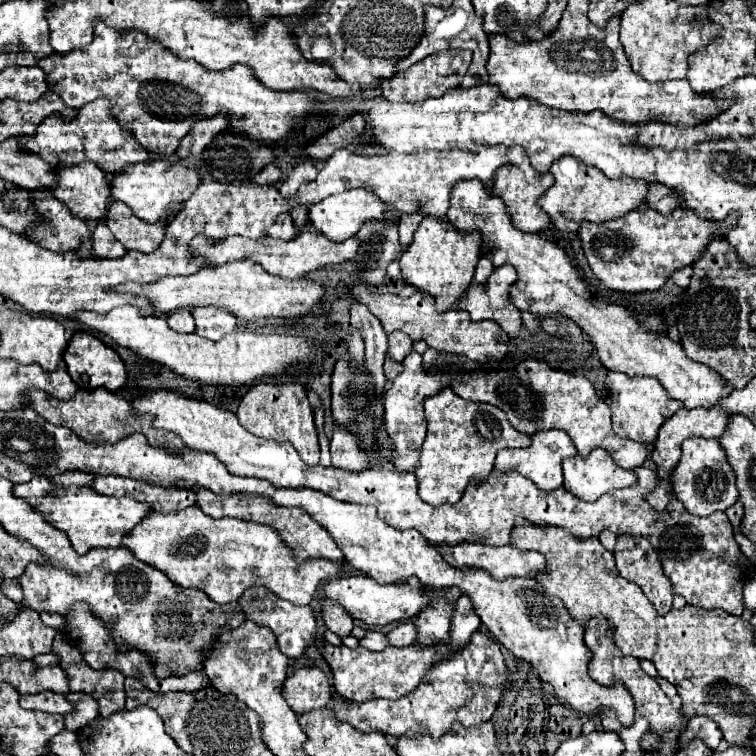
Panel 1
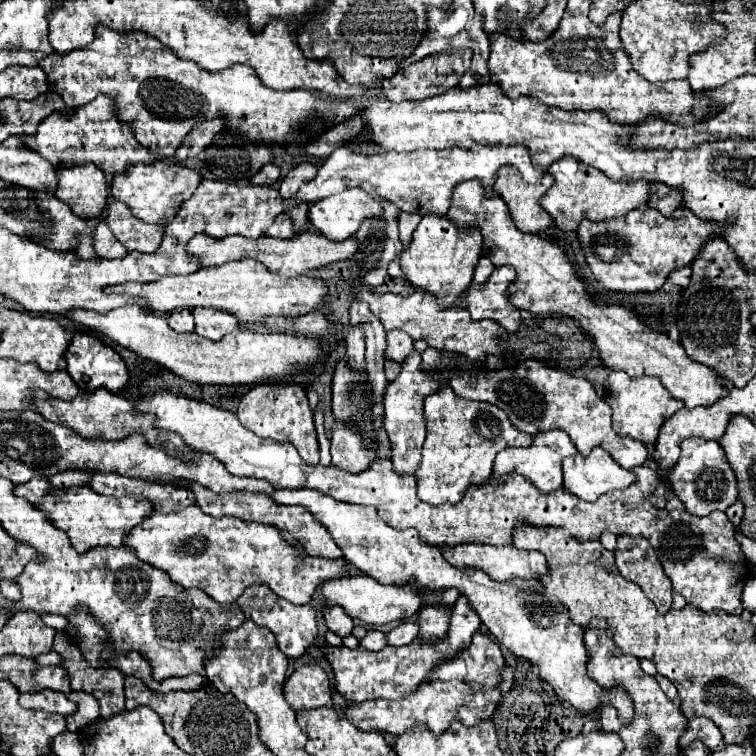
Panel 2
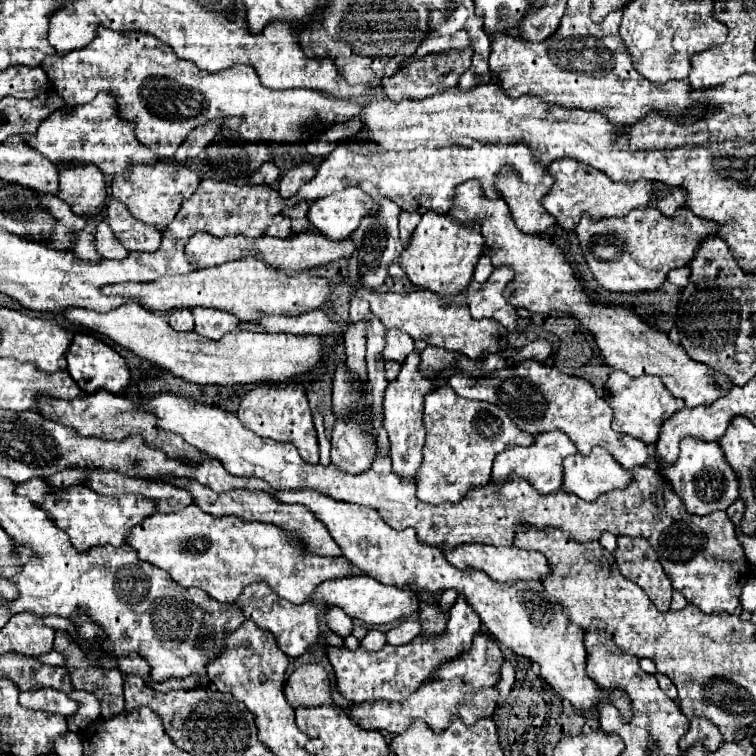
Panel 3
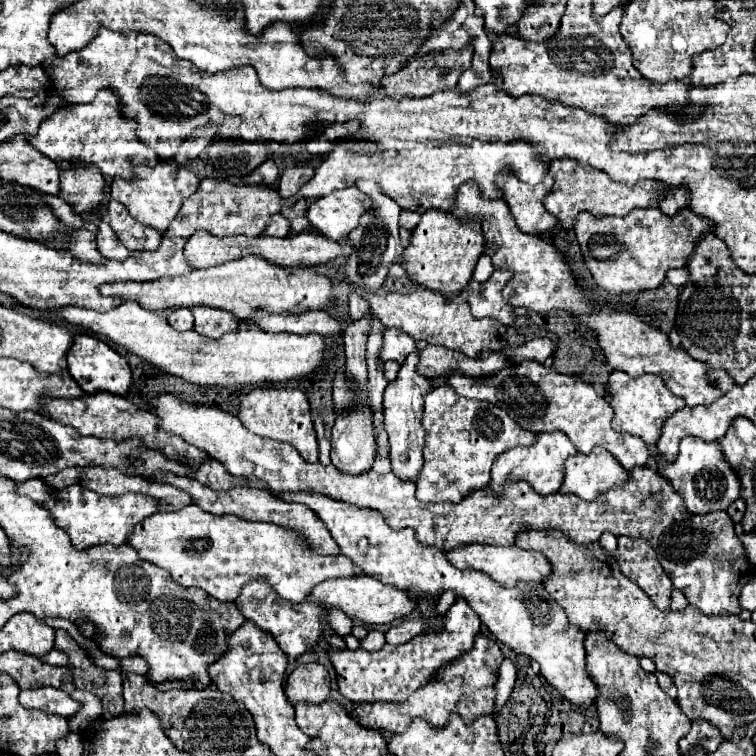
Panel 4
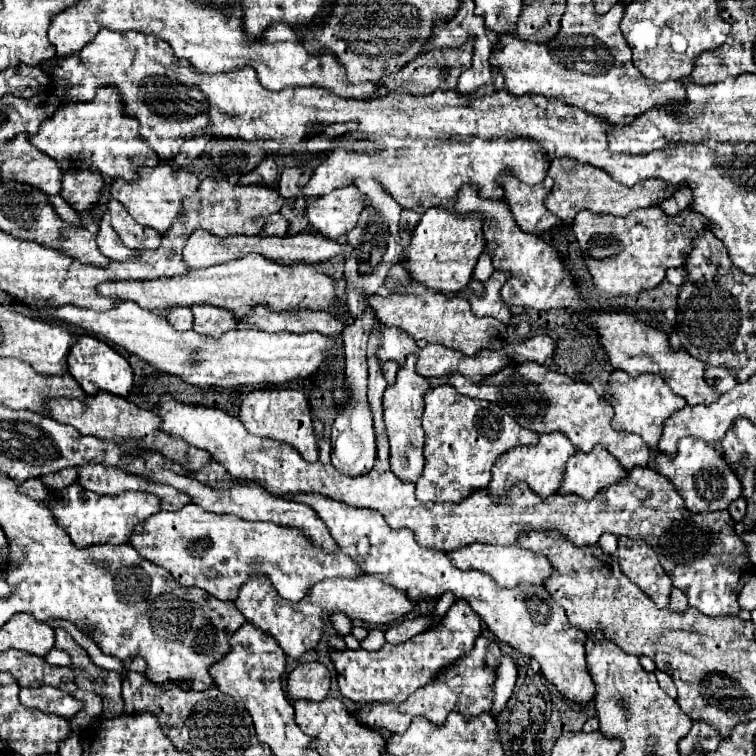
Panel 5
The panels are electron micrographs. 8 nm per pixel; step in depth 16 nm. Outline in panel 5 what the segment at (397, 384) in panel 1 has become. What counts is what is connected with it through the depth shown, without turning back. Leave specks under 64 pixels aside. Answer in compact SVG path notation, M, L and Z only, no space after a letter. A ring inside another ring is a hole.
M410 354L396 376L396 382L390 384L384 392L384 424L390 438L390 464L392 464L392 472L406 482L416 482L424 468L422 412L424 412L424 394L430 388L428 380L420 376L414 370L414 366L416 366L416 356Z

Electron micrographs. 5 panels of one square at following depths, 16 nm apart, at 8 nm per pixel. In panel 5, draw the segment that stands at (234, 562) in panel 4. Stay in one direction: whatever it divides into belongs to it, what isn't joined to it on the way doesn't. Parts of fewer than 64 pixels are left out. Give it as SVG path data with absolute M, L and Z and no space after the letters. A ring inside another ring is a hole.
M188 504L176 512L158 512L156 516L150 516L148 520L144 520L144 524L136 526L136 532L132 532L132 540L128 542L140 552L140 556L168 570L176 582L184 586L198 586L206 590L208 594L212 594L214 598L224 600L224 602L236 600L236 592L240 592L242 584L246 584L256 574L266 576L270 584L274 586L274 590L282 598L292 600L292 602L298 602L300 598L304 598L308 588L312 588L312 584L320 580L336 578L336 576L358 578L362 574L360 566L342 550L334 554L326 554L320 548L312 546L312 542L296 528L284 528L272 522L246 522L238 516L228 516L228 514L218 516L218 514L204 512L196 504Z

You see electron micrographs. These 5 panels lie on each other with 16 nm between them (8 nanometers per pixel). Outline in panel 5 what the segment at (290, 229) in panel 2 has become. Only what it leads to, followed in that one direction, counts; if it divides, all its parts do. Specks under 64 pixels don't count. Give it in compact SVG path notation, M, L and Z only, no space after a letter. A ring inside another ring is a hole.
M272 214L260 236L286 236L288 228L290 228L290 222L284 216Z

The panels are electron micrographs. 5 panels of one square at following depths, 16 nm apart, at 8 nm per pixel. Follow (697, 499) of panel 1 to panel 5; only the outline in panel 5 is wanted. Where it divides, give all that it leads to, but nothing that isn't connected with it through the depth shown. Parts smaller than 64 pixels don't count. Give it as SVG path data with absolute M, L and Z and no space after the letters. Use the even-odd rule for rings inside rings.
M682 438L678 444L676 458L666 458L664 454L656 454L656 470L666 476L676 492L684 498L688 512L712 512L712 510L726 510L736 498L740 498L742 484L722 452L716 444L708 444L700 438Z

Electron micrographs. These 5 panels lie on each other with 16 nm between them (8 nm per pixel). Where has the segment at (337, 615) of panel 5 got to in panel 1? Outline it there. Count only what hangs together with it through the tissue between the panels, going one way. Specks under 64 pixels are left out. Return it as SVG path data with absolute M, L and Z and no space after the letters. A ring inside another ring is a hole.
M324 598L320 602L320 612L322 612L322 618L324 618L326 628L332 630L334 634L338 634L340 638L342 636L348 636L352 632L352 628L354 628L352 616L344 610L342 604L336 604L334 600Z

